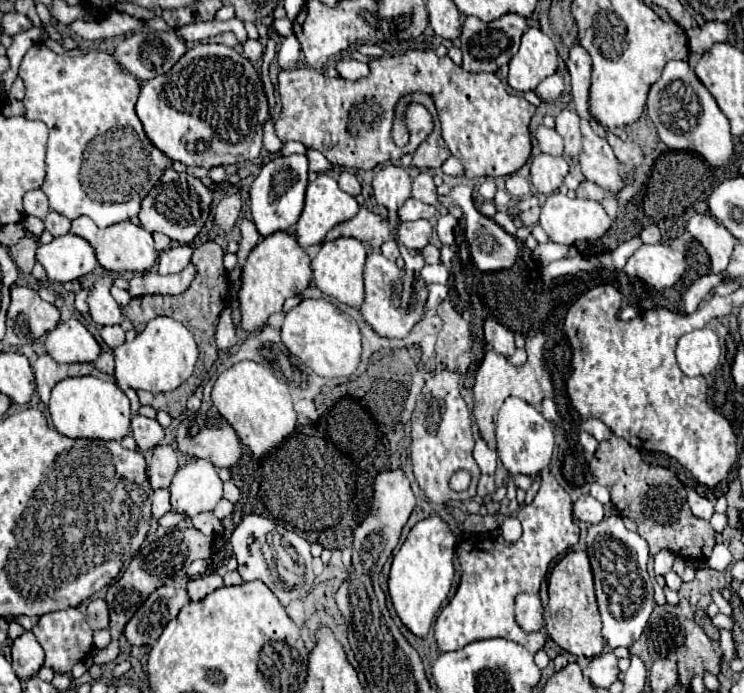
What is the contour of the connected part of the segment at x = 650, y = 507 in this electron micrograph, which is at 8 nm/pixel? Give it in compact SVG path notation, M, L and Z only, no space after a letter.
M612 436L598 444L596 454L589 462L589 471L596 482L610 490L612 502L620 516L628 516L638 524L638 534L646 538L649 547L648 573L655 578L653 571L654 556L658 550L668 548L682 558L706 560L714 548L714 528L708 520L696 518L686 500L686 488L676 478L674 472L662 466L648 466L636 448L632 448L624 438Z

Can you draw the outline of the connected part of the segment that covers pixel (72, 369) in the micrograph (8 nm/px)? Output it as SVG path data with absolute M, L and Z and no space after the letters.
M48 354L40 356L34 364L34 374L36 374L36 386L38 386L38 394L42 398L44 404L48 404L50 392L52 388L70 376L98 376L102 380L112 380L112 376L106 376L104 372L98 372L96 366L92 362L82 362L82 364L58 364L54 362Z

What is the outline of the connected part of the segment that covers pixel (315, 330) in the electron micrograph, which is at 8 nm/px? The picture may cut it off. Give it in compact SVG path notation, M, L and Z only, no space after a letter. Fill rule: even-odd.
M302 300L296 308L292 308L282 324L282 342L284 346L308 368L312 368L318 376L350 376L356 372L360 364L360 328L354 318L340 312L328 300Z

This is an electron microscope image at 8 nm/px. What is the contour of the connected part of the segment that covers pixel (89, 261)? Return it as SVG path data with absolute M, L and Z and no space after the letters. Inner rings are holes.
M72 232L54 238L50 244L40 244L36 260L44 266L50 282L70 282L98 268L92 246Z

